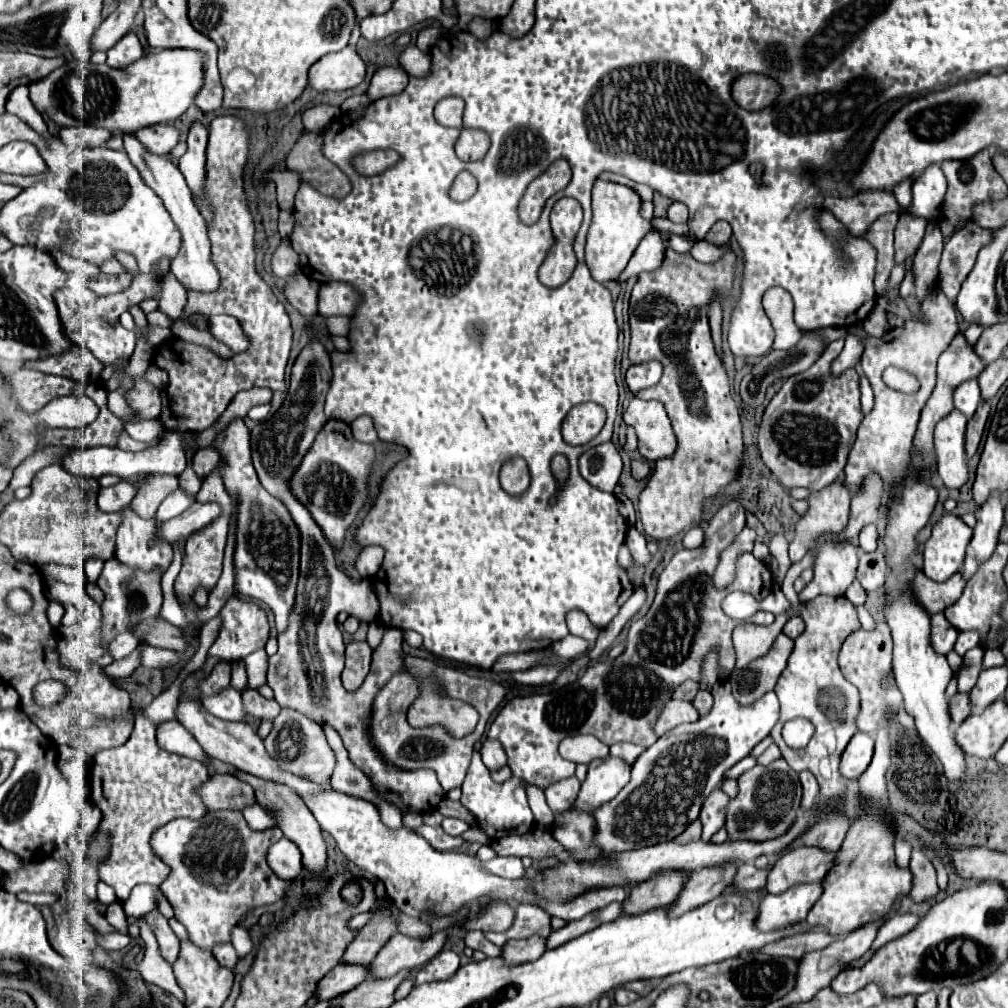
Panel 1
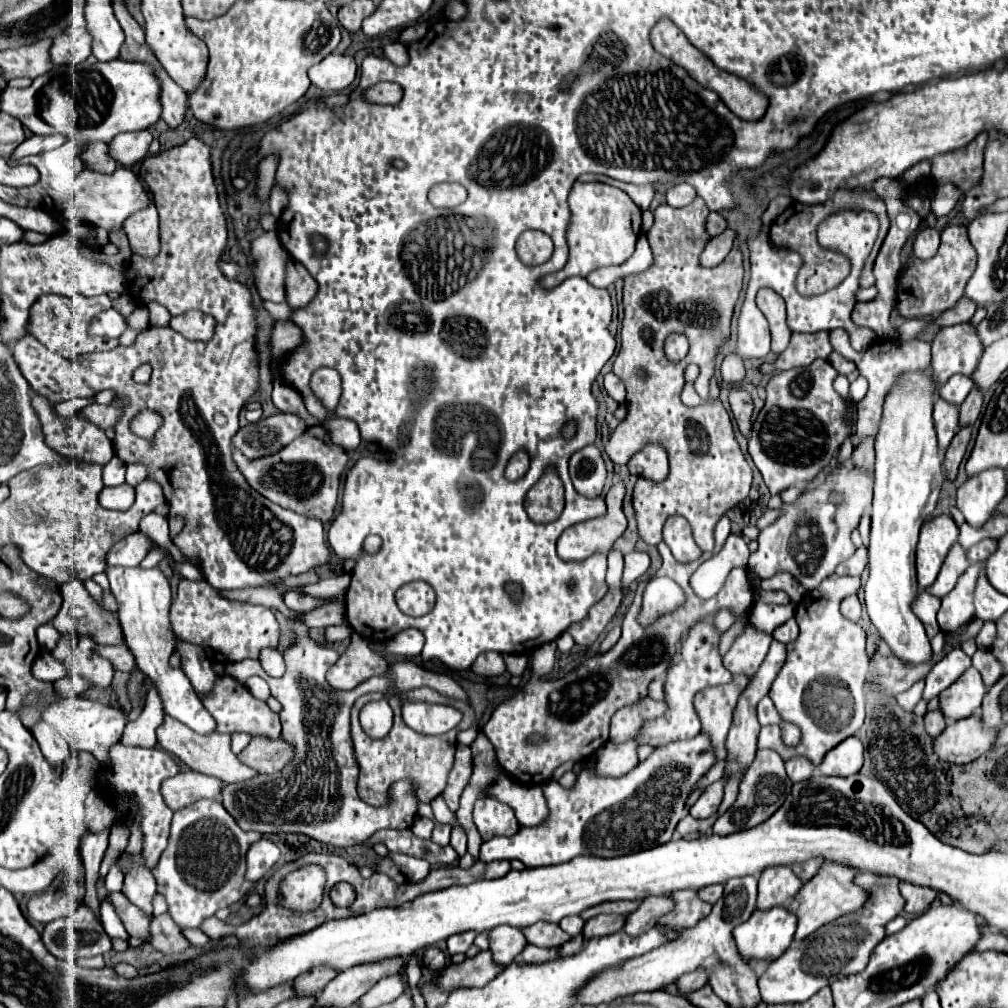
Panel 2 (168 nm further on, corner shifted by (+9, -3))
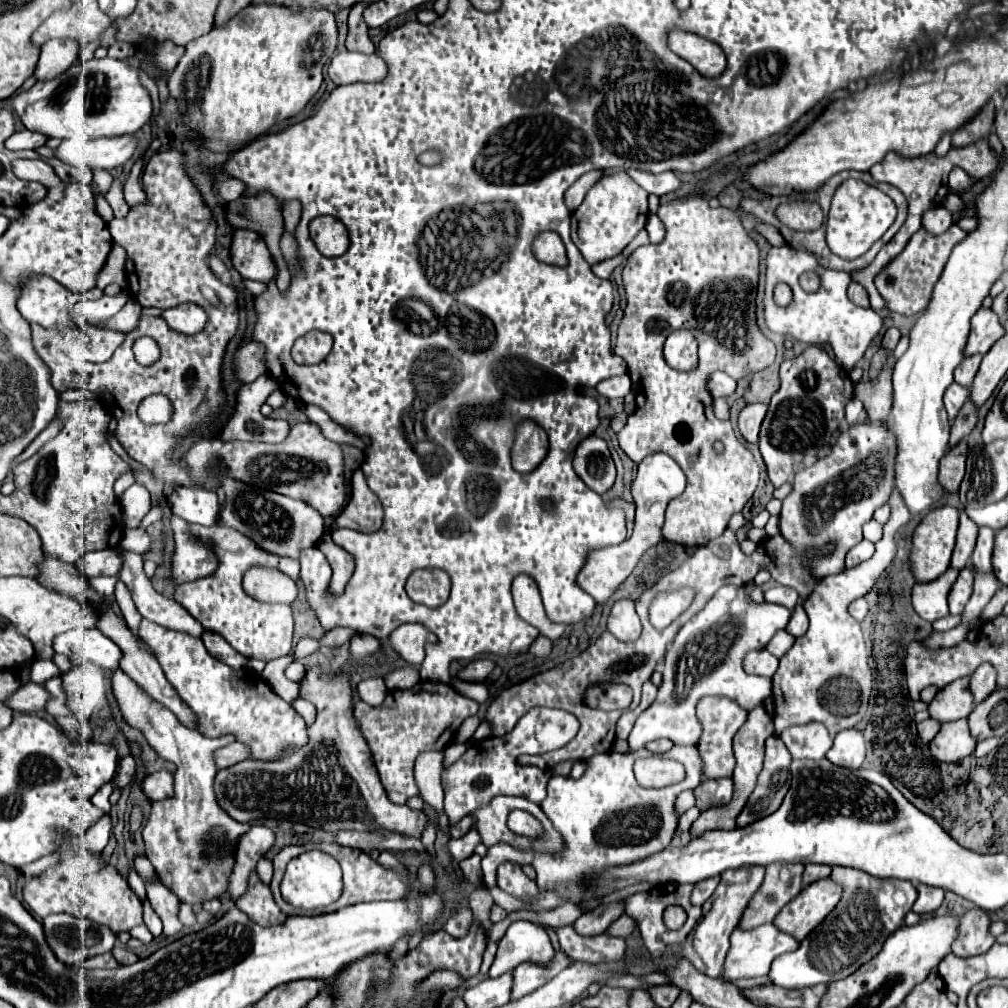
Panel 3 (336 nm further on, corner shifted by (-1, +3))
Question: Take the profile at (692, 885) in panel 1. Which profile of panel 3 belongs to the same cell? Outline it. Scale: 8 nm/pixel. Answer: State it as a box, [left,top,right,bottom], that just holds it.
[606,915,636,937]

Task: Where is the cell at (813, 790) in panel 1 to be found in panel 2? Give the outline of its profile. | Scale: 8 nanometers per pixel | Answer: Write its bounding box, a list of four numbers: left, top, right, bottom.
[784,759,814,783]

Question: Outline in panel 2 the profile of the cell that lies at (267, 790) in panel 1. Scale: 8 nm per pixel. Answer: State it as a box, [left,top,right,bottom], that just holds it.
[158,717,258,783]

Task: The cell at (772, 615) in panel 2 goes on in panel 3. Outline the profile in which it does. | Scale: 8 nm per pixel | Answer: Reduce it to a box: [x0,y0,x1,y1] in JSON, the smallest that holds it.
[628,585,790,751]

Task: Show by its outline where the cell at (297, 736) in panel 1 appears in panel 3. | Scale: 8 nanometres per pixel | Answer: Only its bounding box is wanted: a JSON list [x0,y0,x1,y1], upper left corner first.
[214,741,248,769]

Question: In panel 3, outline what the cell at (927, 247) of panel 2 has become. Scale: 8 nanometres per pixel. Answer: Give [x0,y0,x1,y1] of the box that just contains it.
[922,205,954,233]

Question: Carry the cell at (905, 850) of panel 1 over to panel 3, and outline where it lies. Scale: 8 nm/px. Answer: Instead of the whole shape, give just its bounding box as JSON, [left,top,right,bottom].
[770,867,916,989]

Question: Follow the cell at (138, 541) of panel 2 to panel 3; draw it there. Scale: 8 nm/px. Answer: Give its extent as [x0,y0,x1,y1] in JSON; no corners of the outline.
[76,549,122,577]

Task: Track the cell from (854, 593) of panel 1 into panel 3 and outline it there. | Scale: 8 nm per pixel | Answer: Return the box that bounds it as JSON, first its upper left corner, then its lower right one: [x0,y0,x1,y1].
[848,599,868,621]

